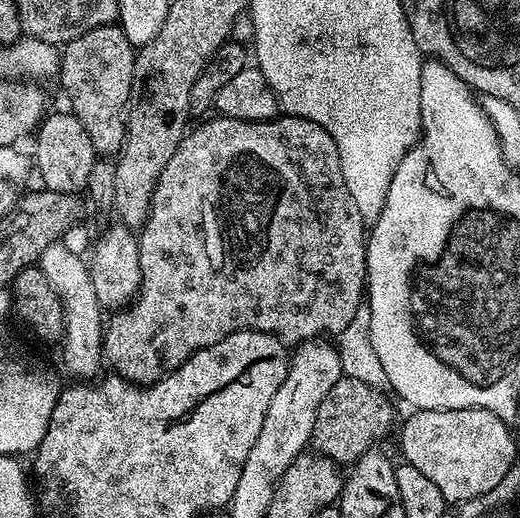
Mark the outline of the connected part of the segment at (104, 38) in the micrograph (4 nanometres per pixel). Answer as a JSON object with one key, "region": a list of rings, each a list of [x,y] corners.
{"region":[[[119,25],[90,29],[63,44],[58,82],[64,86],[71,114],[82,121],[94,149],[101,156],[115,156],[124,143],[124,121],[128,114],[135,60],[136,51]]]}

